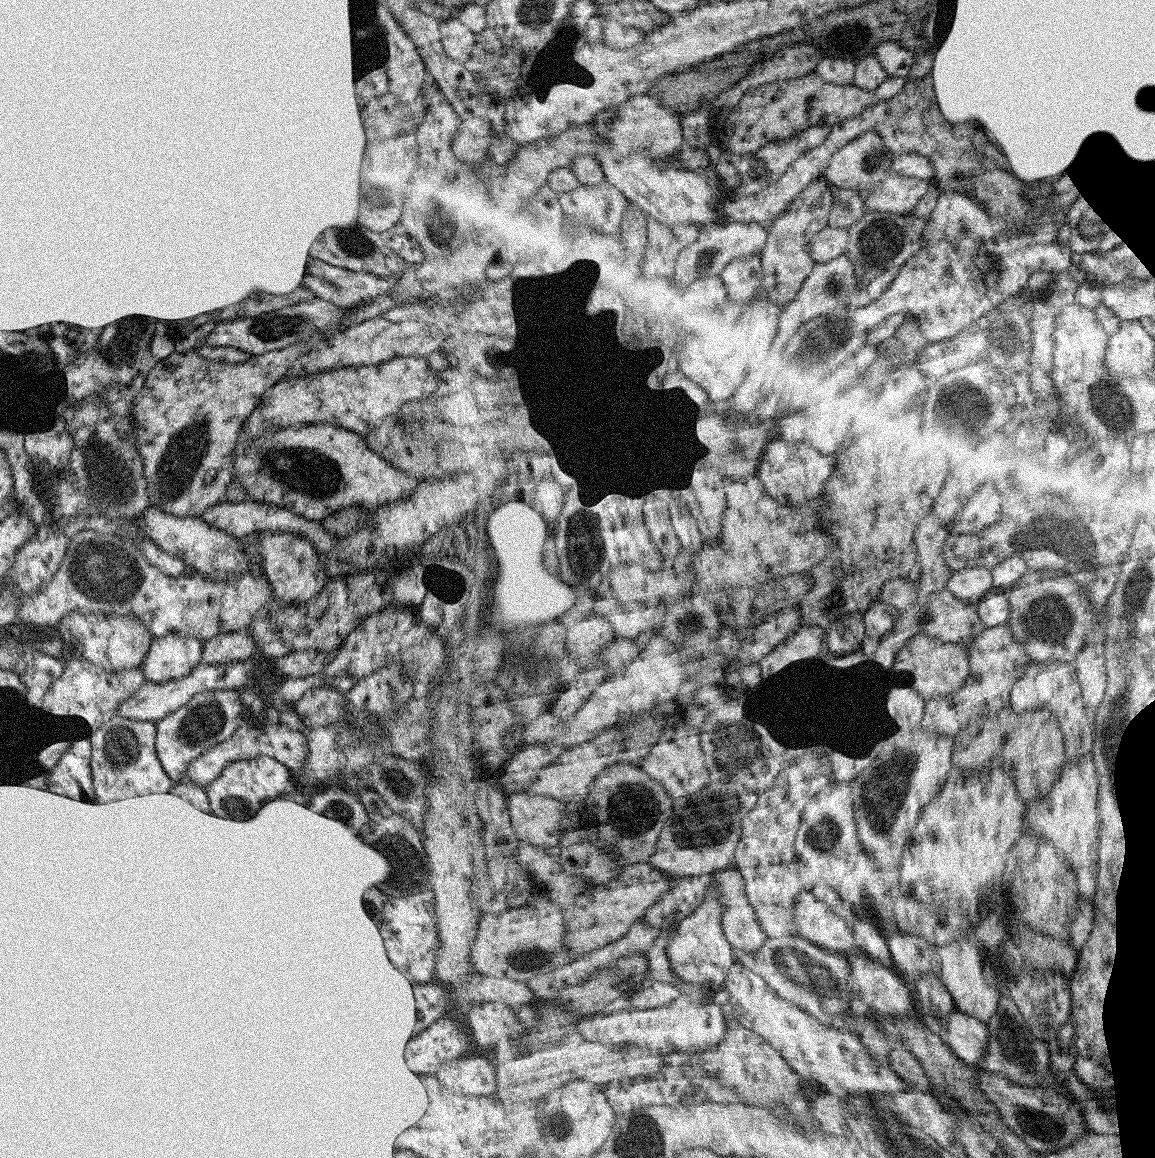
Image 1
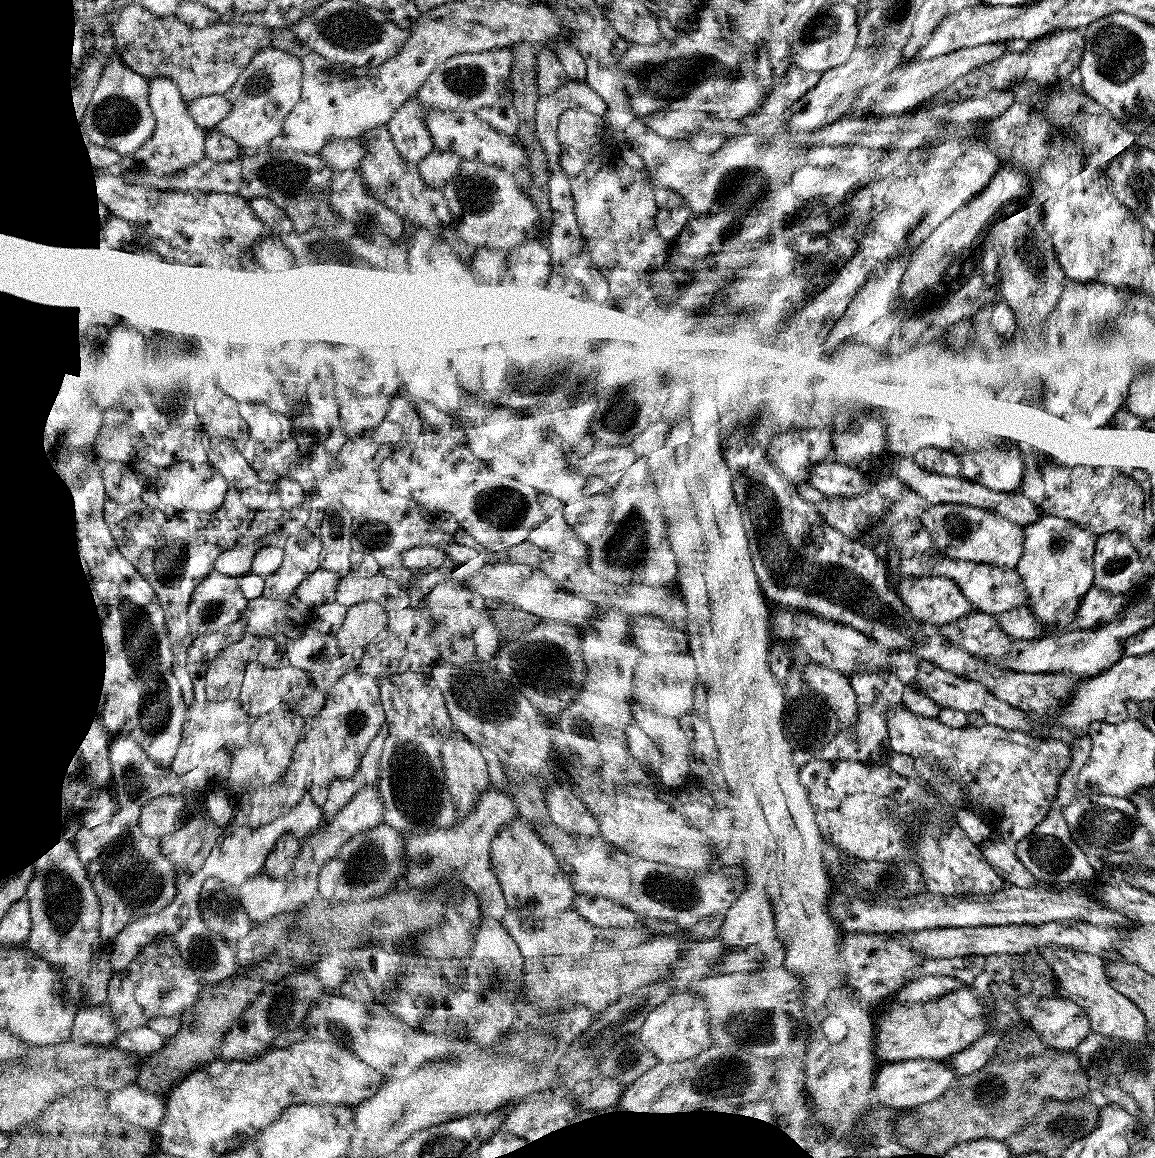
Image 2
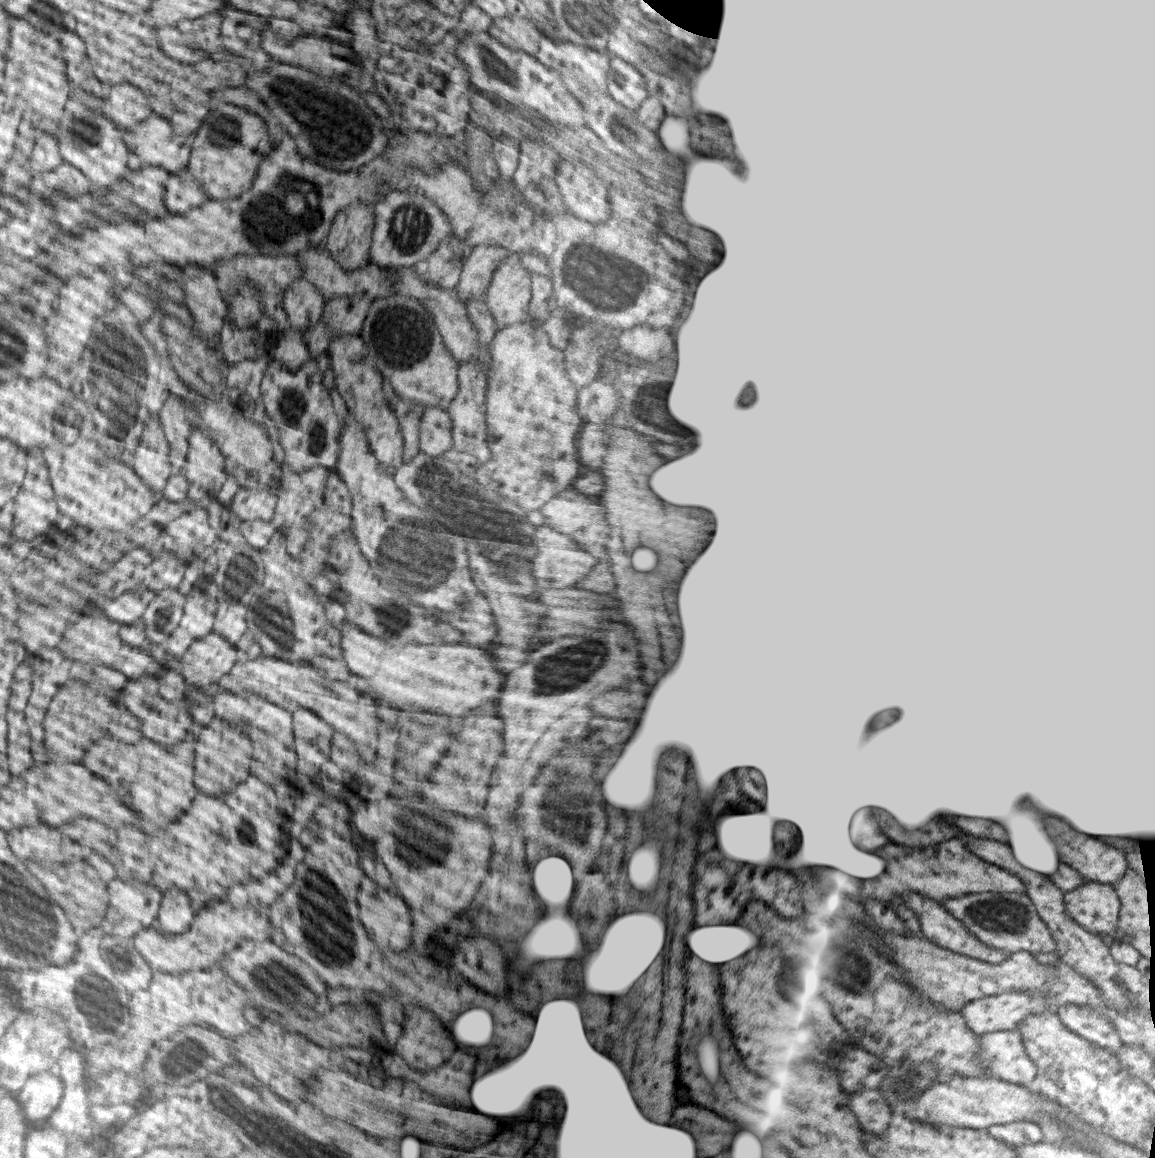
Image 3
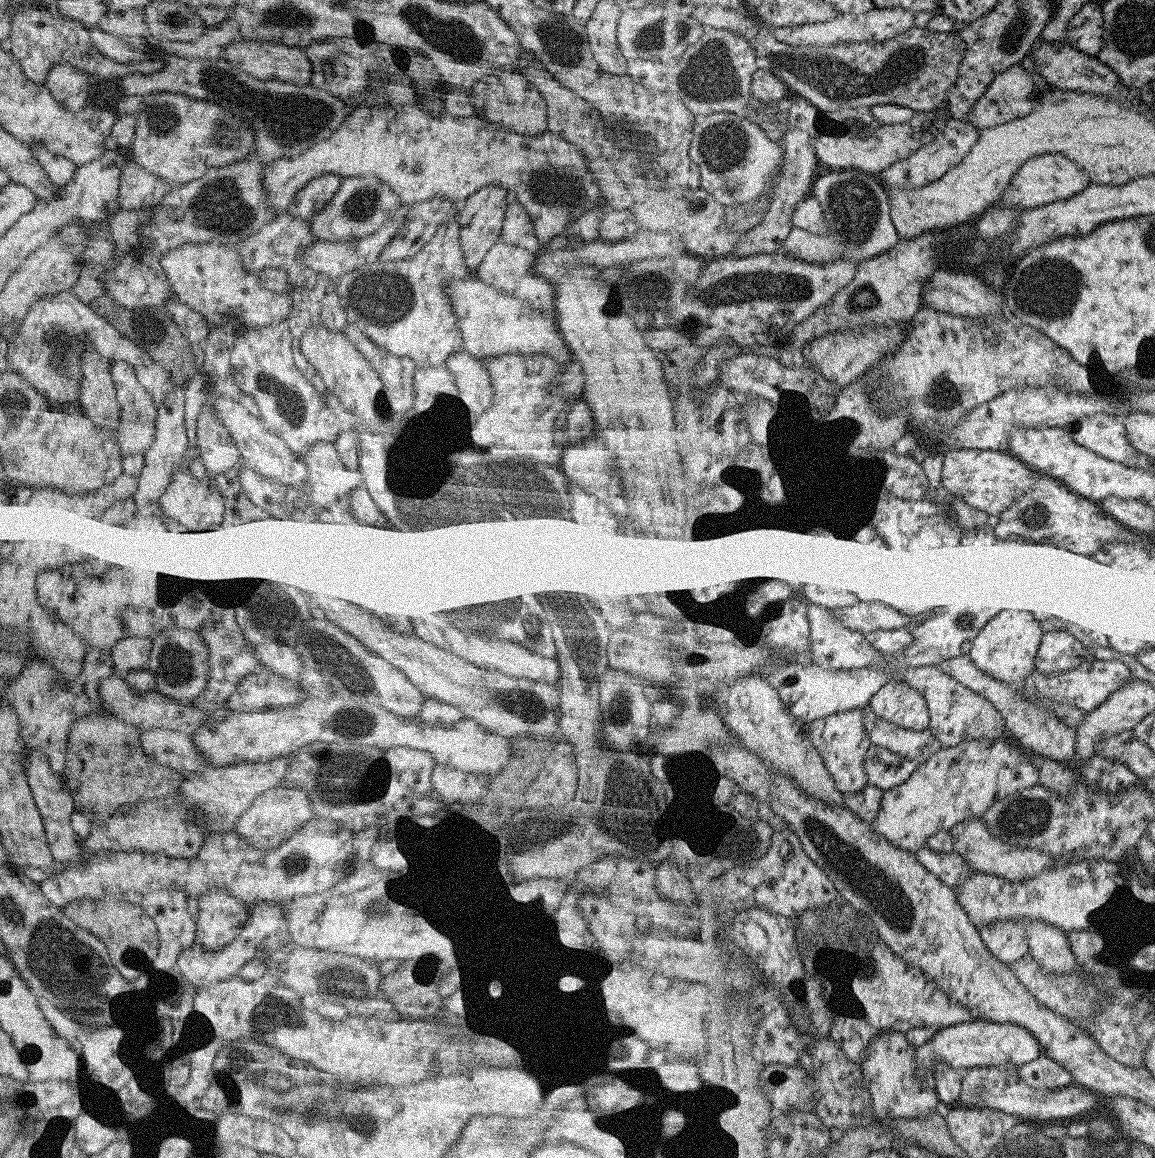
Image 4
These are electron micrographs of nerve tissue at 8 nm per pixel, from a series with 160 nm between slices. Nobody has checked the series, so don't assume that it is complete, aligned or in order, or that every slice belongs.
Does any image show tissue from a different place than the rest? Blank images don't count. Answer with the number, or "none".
none

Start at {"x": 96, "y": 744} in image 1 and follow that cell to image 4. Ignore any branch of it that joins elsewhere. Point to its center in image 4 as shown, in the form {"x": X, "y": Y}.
{"x": 1006, "y": 646}

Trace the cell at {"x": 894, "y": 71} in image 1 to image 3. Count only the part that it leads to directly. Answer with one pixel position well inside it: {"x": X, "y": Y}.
{"x": 203, "y": 31}

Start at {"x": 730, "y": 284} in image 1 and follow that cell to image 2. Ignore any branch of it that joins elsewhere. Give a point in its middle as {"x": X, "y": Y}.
{"x": 405, "y": 127}

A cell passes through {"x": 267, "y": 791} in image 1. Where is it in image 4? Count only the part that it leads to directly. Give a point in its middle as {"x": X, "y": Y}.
{"x": 895, "y": 702}

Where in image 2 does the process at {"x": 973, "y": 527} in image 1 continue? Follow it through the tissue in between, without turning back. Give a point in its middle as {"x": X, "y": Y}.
{"x": 262, "y": 496}

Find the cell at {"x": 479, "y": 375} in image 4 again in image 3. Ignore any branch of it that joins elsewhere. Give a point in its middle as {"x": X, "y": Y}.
{"x": 465, "y": 411}

